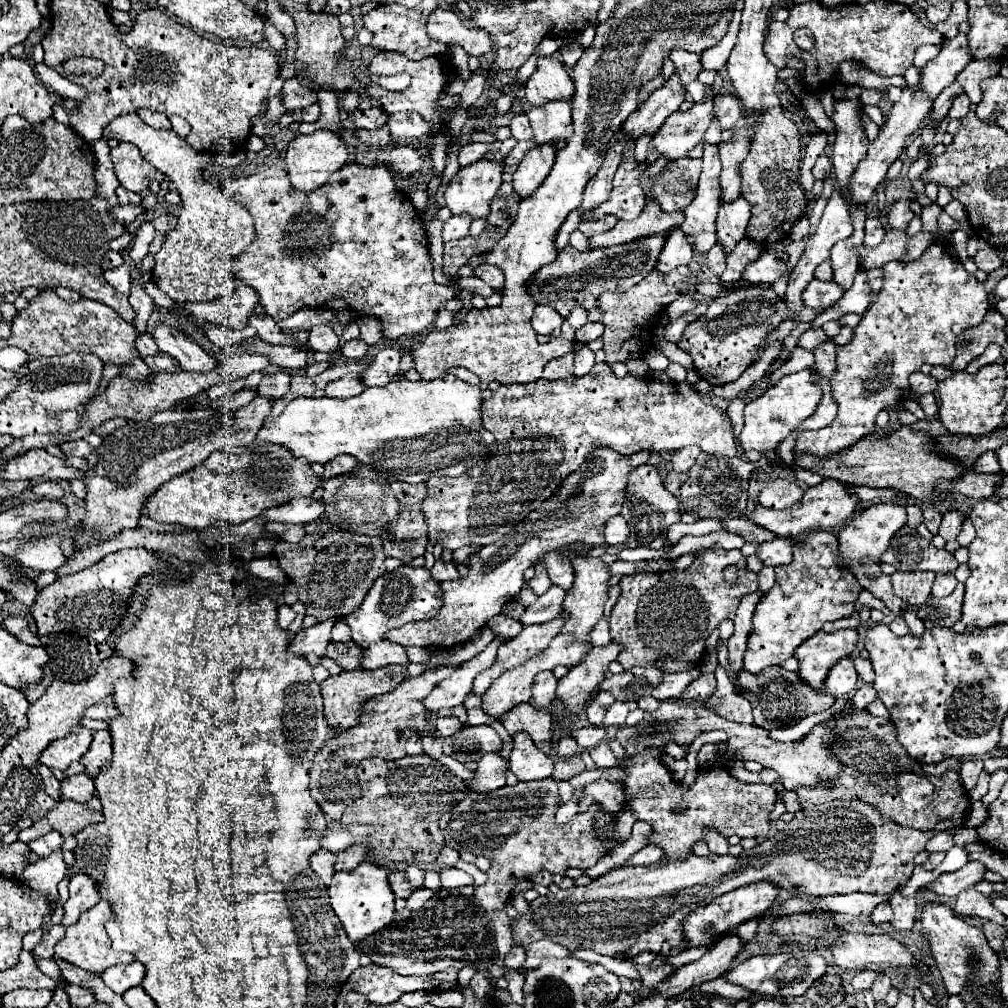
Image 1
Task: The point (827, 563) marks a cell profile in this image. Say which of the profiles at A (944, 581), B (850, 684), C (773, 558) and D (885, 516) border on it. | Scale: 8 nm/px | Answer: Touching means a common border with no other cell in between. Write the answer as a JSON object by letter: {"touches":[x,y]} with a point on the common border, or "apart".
{"A":"apart","B":"apart","C":{"touches":[790,561]},"D":{"touches":[838,553]}}

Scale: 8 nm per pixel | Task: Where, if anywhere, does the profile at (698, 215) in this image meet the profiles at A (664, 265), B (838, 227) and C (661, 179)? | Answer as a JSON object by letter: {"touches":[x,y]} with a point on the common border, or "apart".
{"A":{"touches":[683,232]},"B":"apart","C":{"touches":[697,185]}}

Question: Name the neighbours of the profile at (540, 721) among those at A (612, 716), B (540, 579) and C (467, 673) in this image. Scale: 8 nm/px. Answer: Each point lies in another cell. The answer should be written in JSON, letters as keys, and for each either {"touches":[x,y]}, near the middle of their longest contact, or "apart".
{"A":"apart","B":"apart","C":"apart"}

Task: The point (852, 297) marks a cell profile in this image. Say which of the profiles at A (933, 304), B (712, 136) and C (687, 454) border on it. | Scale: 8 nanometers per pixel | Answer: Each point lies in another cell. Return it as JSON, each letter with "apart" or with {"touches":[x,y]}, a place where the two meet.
{"A":{"touches":[869,305]},"B":"apart","C":"apart"}

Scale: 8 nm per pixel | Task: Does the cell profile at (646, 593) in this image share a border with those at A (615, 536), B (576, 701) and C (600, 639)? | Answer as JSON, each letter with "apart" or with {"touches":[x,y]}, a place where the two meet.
{"A":"apart","B":{"touches":[620,646]},"C":{"touches":[609,630]}}

